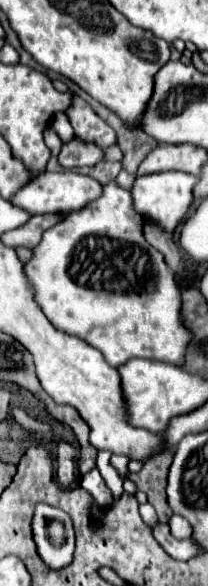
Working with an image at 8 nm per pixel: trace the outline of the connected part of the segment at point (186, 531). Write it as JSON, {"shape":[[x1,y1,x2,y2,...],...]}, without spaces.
{"shape":[[176,515,172,517,174,521,180,521,180,523,172,523,170,521,170,529,172,529,172,535,178,537,178,539,188,539,192,535,192,525,186,521,186,519,176,519]]}

